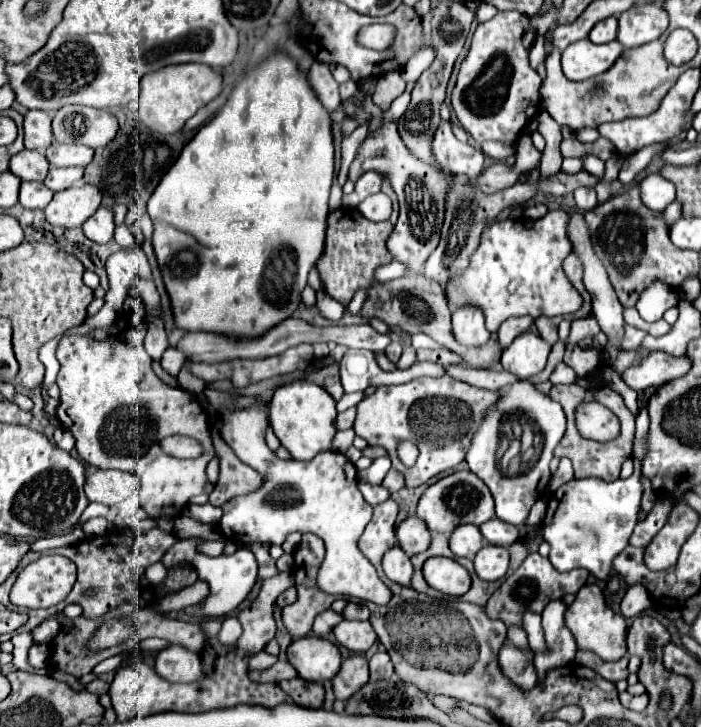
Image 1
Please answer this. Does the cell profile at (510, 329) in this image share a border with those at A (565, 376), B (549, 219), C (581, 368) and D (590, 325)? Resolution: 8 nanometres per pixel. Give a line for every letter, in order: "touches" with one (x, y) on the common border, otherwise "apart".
A: apart
B: touches (511, 317)
C: apart
D: apart

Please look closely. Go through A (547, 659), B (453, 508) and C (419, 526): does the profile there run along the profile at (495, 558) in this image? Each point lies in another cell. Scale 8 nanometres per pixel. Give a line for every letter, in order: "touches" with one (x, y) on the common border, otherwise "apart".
A: apart
B: apart
C: apart

